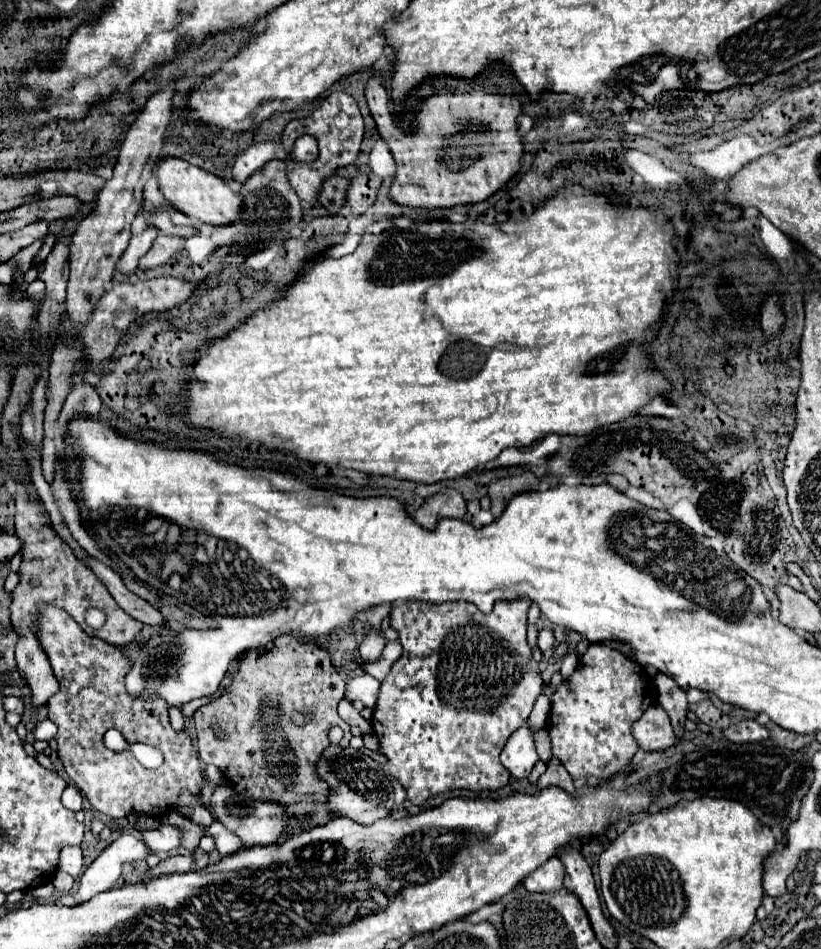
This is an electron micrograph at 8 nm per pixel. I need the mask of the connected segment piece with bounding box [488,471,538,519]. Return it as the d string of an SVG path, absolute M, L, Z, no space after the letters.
M530 471L516 477L492 481L488 487L488 497L492 501L492 515L498 519L514 495L528 491L538 491L538 477Z

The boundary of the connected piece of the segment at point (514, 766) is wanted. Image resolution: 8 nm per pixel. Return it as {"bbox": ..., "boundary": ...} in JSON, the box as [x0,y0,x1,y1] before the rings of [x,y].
{"bbox":[500,725,538,779],"boundary":[[[524,725],[520,727],[506,743],[500,759],[502,765],[512,773],[516,779],[526,779],[534,765],[538,763],[538,753],[534,749],[534,733]]]}

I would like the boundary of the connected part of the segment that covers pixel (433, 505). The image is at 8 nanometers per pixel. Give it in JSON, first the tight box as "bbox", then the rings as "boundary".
{"bbox":[414,489,466,531],"boundary":[[[448,489],[444,493],[438,493],[438,495],[426,499],[426,503],[416,511],[414,521],[424,529],[434,531],[438,521],[444,517],[450,517],[450,519],[466,517],[466,501],[454,489]]]}

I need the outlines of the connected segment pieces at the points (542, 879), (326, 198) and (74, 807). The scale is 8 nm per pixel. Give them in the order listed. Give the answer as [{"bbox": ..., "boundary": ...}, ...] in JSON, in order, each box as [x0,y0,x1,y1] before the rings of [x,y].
[{"bbox":[524,857,564,893],"boundary":[[[552,857],[542,867],[526,875],[524,887],[530,893],[554,893],[564,887],[562,881],[564,881],[564,867],[558,861],[558,857]]]},{"bbox":[318,175,350,213],"boundary":[[[338,175],[324,179],[322,189],[318,193],[318,201],[322,203],[322,207],[328,209],[328,213],[338,213],[342,209],[348,185],[350,185],[350,181],[344,177],[338,177]]]},{"bbox":[62,785,82,811],"boundary":[[[68,785],[62,793],[62,803],[70,811],[80,811],[82,809],[82,793],[74,785]]]}]

